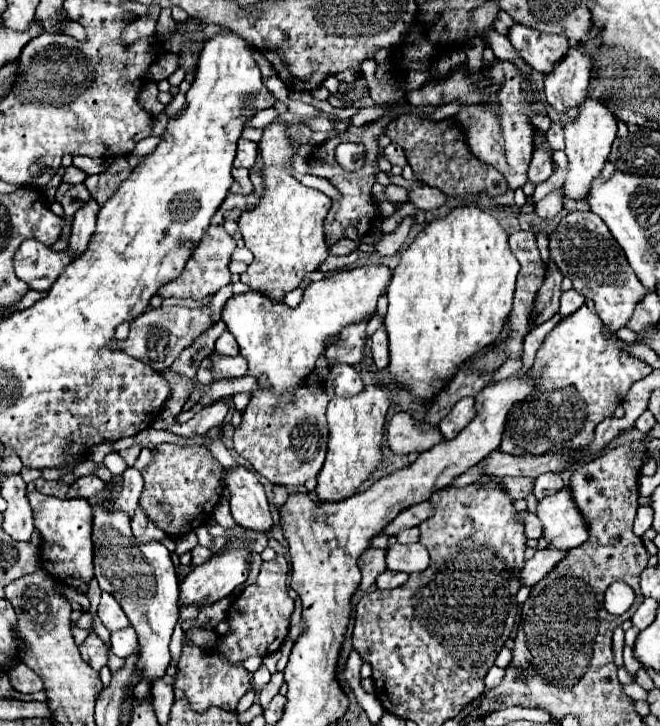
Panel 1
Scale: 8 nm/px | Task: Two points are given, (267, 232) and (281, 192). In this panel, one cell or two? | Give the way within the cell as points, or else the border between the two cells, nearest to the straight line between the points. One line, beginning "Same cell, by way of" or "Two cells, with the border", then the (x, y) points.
Same cell, by way of (273, 212)

